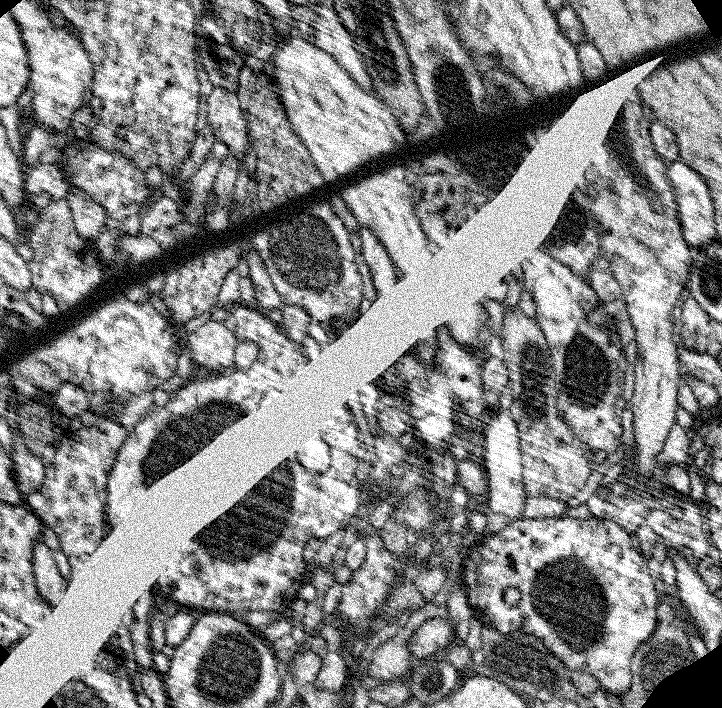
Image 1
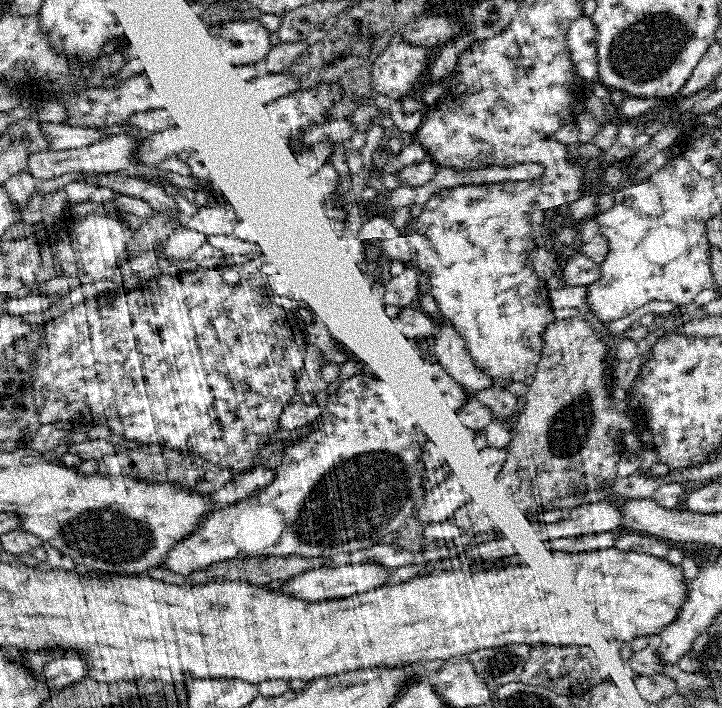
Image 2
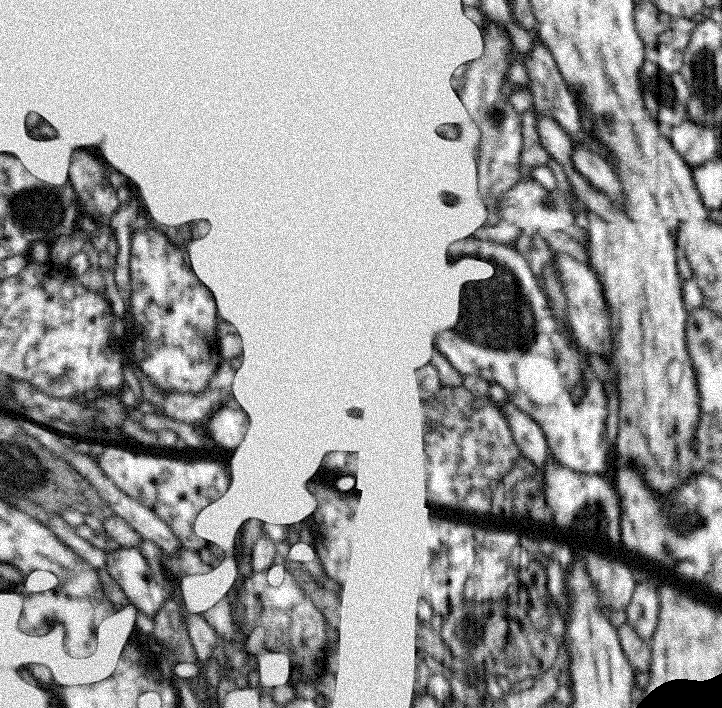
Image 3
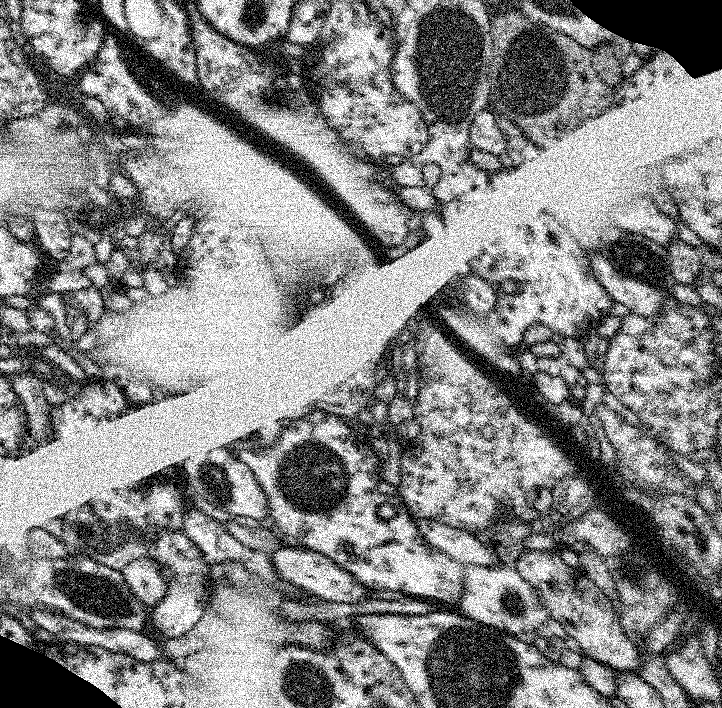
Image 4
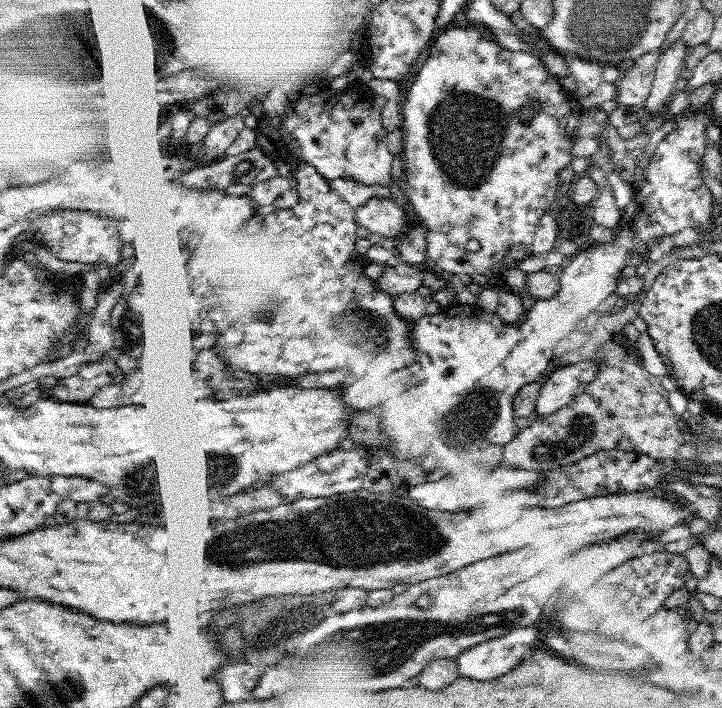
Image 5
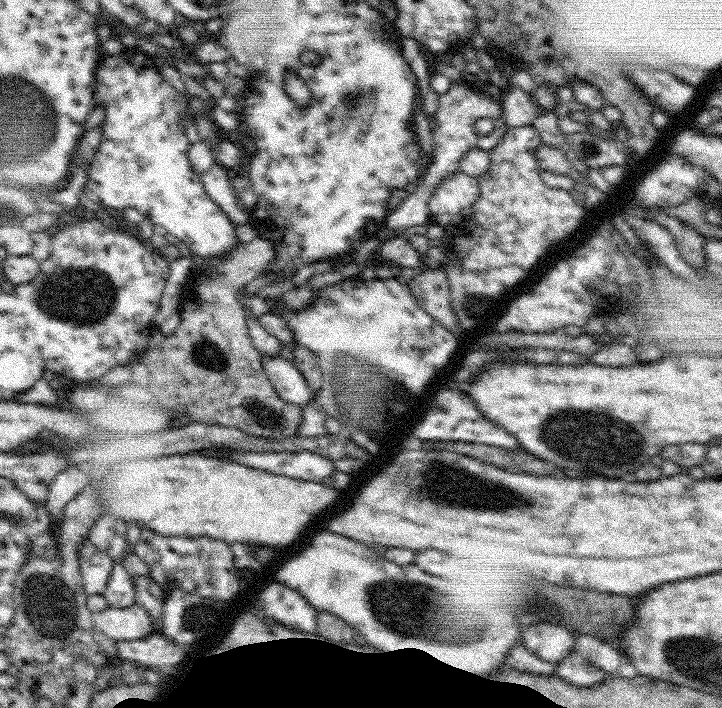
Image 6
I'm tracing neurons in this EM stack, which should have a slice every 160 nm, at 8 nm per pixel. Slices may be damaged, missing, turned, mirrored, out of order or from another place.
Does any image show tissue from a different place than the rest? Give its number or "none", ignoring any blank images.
none

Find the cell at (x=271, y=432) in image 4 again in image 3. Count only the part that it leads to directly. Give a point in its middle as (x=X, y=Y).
(x=491, y=131)

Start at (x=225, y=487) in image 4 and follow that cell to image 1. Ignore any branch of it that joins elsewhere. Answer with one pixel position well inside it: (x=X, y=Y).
(x=502, y=455)

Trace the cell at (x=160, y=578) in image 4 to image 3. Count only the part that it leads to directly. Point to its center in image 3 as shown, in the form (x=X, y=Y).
(x=697, y=145)

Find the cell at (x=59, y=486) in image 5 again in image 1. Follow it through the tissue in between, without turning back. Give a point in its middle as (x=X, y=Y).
(x=323, y=24)

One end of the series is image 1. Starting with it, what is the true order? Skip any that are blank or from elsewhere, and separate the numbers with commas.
1, 5, 6, 2, 3, 4

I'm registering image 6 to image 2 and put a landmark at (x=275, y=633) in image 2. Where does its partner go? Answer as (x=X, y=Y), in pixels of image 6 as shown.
(x=409, y=507)

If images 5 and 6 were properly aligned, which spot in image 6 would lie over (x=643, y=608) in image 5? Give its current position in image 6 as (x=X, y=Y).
(x=190, y=579)

